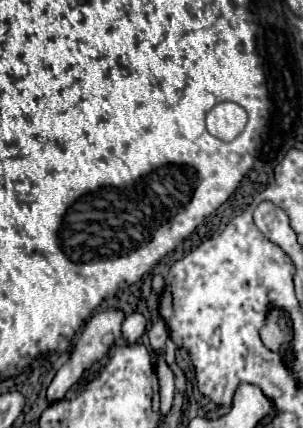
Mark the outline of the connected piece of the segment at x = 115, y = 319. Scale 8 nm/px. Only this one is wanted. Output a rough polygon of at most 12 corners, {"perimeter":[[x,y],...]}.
{"perimeter":[[102,311],[86,323],[70,359],[46,389],[62,401],[92,363],[120,339],[124,313]]}

